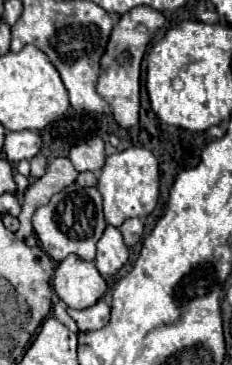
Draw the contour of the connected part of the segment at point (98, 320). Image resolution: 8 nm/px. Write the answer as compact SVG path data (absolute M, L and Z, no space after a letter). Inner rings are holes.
M98 301L96 305L92 305L88 309L82 309L82 311L68 309L68 315L76 321L76 325L78 325L78 329L82 333L84 331L98 331L98 329L102 329L102 327L108 325L110 307L104 301Z

